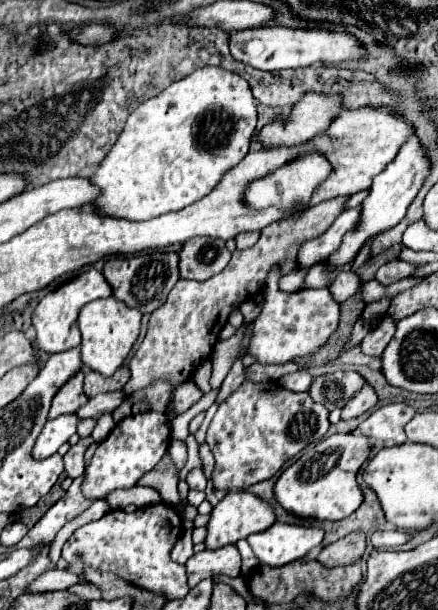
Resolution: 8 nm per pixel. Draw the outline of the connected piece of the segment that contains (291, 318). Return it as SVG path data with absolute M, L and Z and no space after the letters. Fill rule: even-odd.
M272 267L272 273L268 275L264 289L264 293L272 295L266 295L266 305L258 315L258 319L254 321L254 335L250 345L250 355L258 357L258 361L264 365L288 363L294 357L314 353L334 333L340 317L340 305L332 299L328 289L302 289L296 293L284 293L278 289L278 279L280 271L278 267ZM276 335L292 335L292 337L276 337ZM312 335L320 335L320 339L312 339Z

